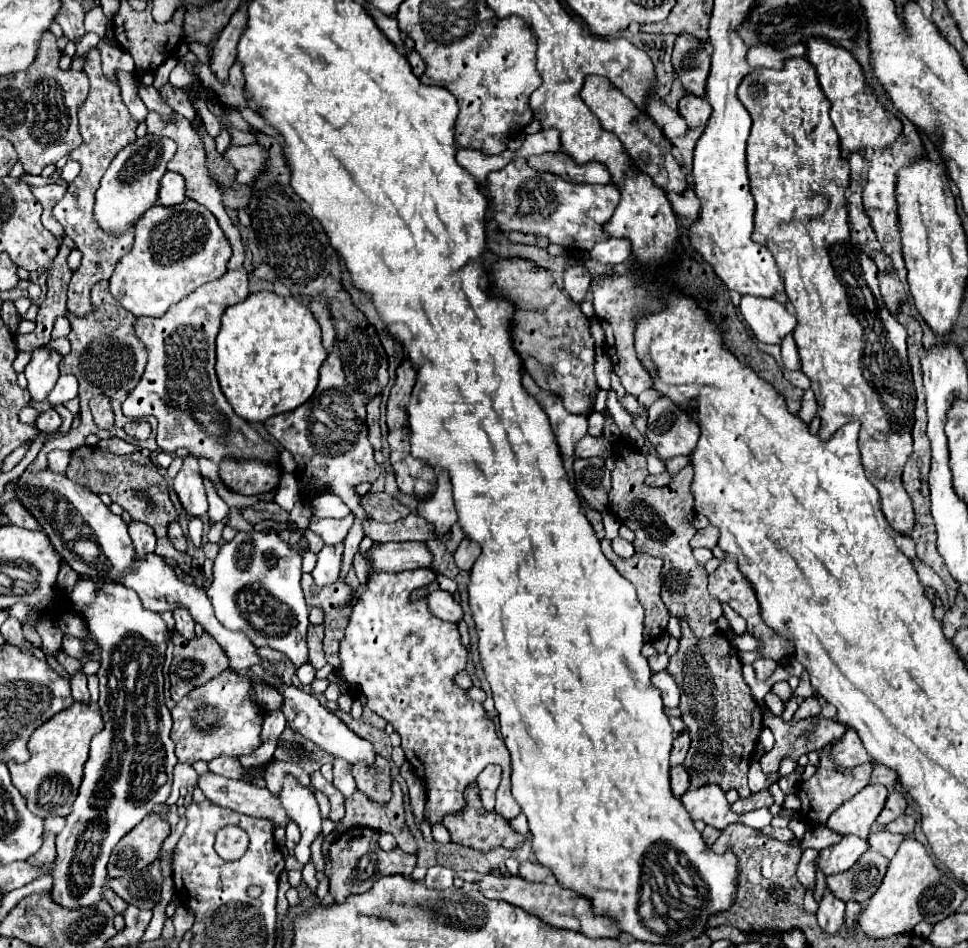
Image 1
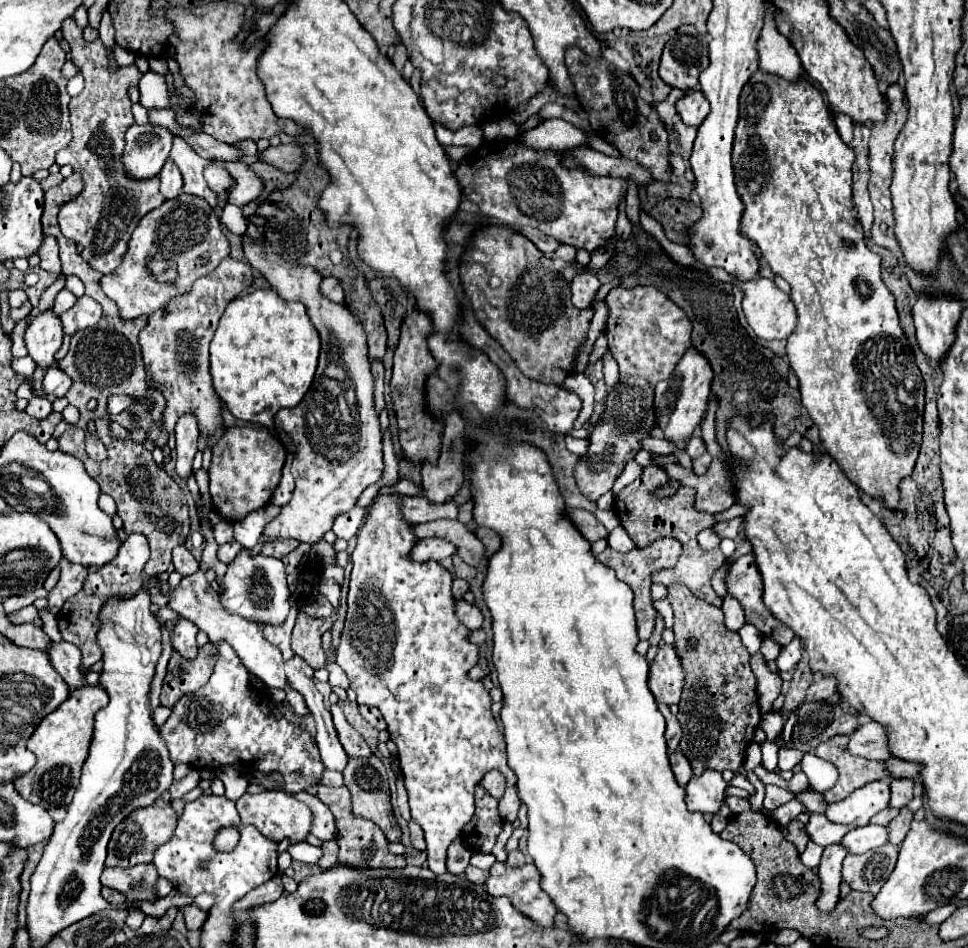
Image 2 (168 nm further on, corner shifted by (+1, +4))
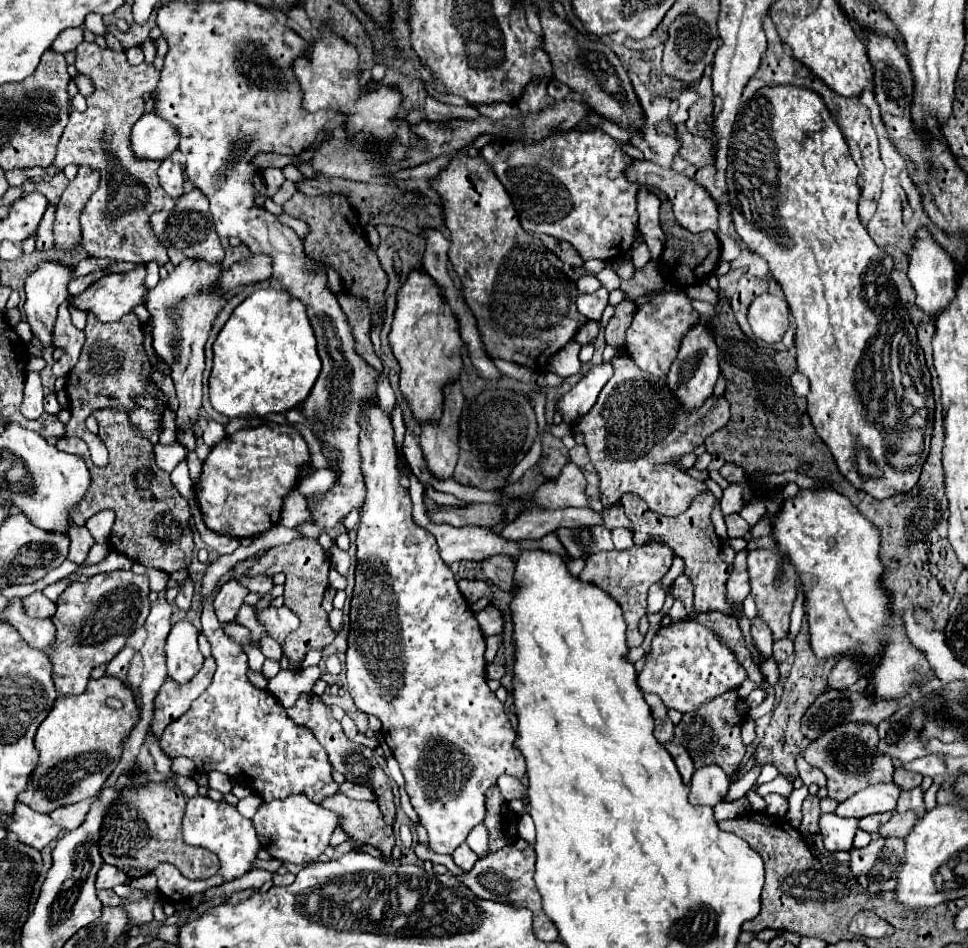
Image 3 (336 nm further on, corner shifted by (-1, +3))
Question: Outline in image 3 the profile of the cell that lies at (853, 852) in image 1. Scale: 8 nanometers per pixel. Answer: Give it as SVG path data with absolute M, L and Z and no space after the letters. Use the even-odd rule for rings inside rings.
M895 812L893 818L879 828L879 836L881 838L905 838L915 822L917 822L917 816L913 812L907 812L907 814Z

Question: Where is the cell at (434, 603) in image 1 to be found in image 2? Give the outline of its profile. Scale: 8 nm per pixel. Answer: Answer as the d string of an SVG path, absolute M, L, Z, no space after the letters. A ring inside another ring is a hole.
M463 599L455 603L455 615L457 615L457 619L459 619L465 627L469 627L471 631L481 629L481 625L483 625L481 609L479 609L477 605L471 605L471 603L463 601Z

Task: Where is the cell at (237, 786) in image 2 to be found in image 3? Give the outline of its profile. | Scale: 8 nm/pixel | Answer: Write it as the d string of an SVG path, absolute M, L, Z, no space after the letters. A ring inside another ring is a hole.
M243 798L237 804L237 810L245 816L245 818L253 818L253 814L257 812L257 808L261 806L261 798Z

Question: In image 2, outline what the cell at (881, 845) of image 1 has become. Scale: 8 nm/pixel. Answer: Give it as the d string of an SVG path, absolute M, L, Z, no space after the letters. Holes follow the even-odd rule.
M901 807L899 815L893 819L893 823L889 823L889 843L901 845L909 831L911 821L913 821L913 811L909 811L909 807Z

